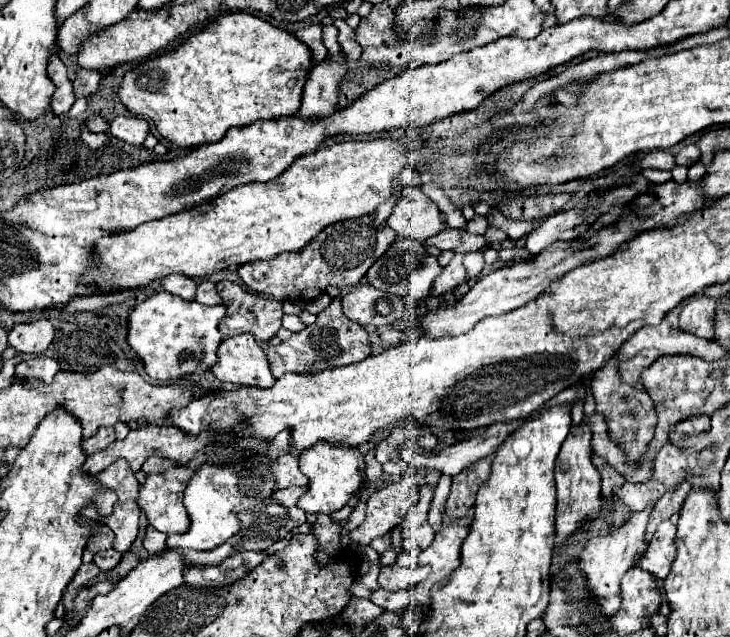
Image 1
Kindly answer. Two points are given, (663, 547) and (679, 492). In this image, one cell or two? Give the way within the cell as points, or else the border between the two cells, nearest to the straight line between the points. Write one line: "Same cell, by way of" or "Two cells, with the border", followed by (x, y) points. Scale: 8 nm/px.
Two cells, with the border (646, 544), (650, 543), (652, 536), (656, 533), (658, 524), (661, 524), (663, 521), (670, 520)

